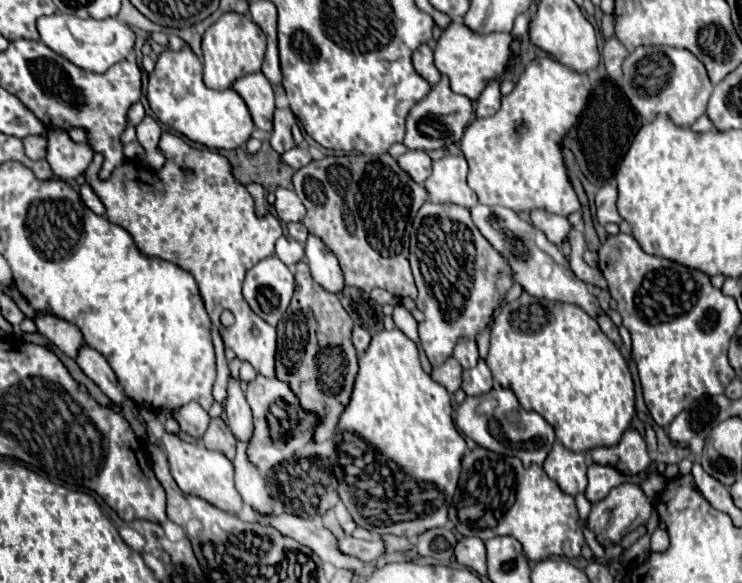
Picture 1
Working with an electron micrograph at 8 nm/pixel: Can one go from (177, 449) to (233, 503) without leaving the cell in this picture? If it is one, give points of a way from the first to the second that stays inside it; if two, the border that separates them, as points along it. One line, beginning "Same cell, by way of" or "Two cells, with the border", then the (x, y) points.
Same cell, by way of (187, 459), (228, 487)

